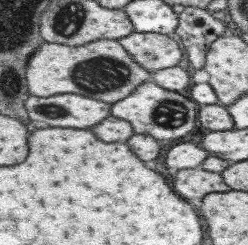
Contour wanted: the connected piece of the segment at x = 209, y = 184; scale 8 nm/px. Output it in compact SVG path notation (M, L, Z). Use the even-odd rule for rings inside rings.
M201 167L180 169L173 181L173 191L183 199L201 199L207 193L226 191L220 173L205 171Z

